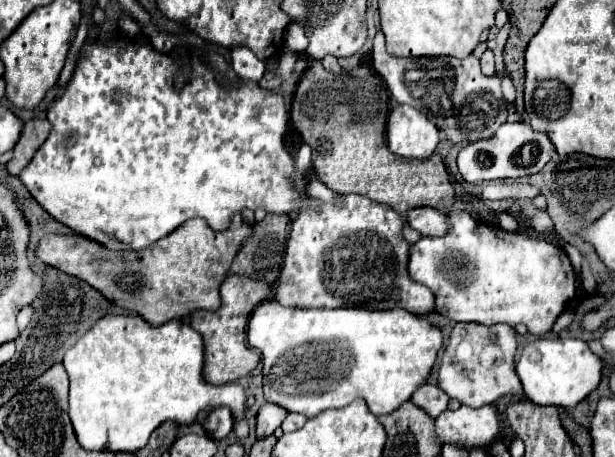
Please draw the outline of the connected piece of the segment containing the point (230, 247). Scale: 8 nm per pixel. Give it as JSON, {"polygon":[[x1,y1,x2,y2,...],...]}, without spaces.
{"polygon":[[240,215,232,219,230,229,214,233,204,219,190,219,164,237,164,245,150,245,142,251,108,251,96,241,80,235,46,235,36,247,36,257,68,275,74,275,118,307,136,311,152,327,190,315,192,311,216,311,220,307,220,285,230,265,252,235,252,229]]}

